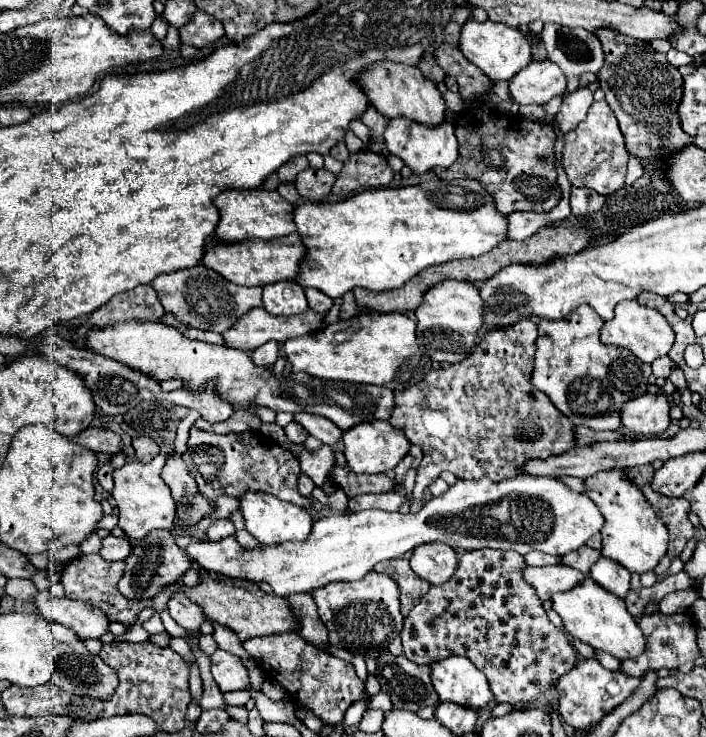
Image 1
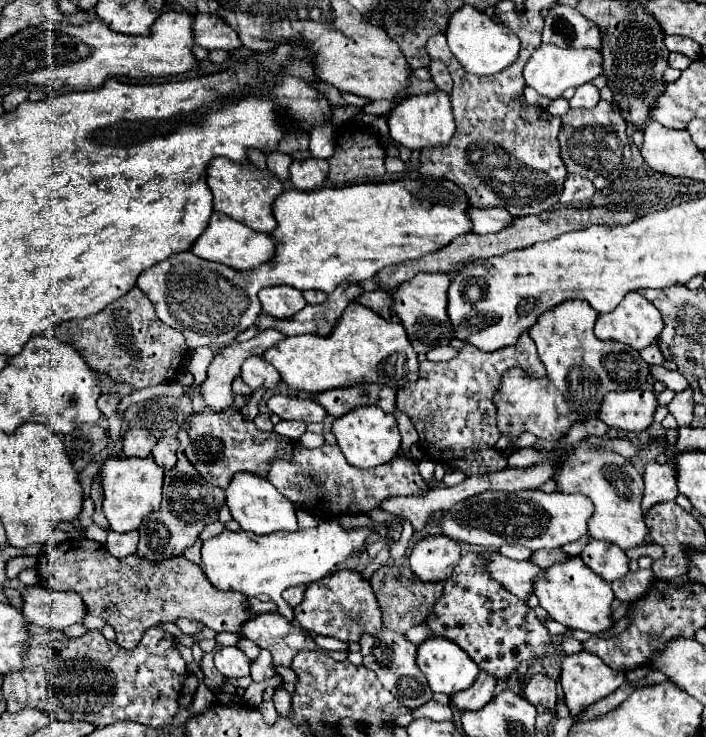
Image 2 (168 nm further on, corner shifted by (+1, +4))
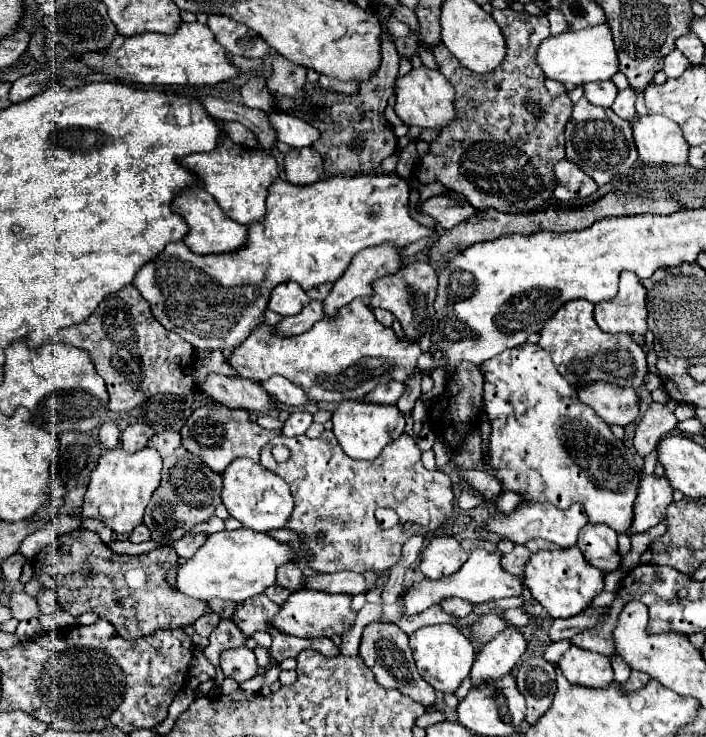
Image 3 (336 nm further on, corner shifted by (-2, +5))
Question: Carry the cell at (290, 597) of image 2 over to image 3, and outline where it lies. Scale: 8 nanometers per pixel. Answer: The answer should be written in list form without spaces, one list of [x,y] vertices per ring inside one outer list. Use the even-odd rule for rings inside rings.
[[[291,562],[281,564],[277,568],[277,584],[281,584],[283,588],[289,588],[291,592],[299,590],[301,588],[301,570],[297,568],[297,564],[291,564]]]

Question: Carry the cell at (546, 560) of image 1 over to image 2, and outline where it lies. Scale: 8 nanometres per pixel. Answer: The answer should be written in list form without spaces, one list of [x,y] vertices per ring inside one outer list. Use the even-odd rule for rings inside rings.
[[[504,545],[500,549],[502,555],[510,557],[510,559],[516,559],[516,561],[524,561],[524,559],[530,559],[532,557],[532,549],[526,549],[526,547],[520,547],[520,545]]]

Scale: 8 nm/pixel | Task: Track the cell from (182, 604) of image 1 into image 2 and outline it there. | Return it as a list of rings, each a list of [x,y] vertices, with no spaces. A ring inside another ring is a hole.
[[[182,617],[182,619],[178,619],[176,621],[176,625],[178,625],[178,629],[182,631],[182,633],[196,633],[198,629],[202,629],[204,625],[200,623],[200,621],[192,621],[192,619],[186,619],[186,617]]]

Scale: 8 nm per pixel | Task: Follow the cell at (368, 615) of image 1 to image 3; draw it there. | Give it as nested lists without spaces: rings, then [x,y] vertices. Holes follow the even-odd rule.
[[[299,590],[299,592],[291,592],[291,596],[285,600],[281,610],[269,620],[269,624],[279,632],[297,638],[317,638],[317,636],[333,638],[333,634],[343,634],[353,620],[355,620],[355,612],[351,612],[351,596]]]

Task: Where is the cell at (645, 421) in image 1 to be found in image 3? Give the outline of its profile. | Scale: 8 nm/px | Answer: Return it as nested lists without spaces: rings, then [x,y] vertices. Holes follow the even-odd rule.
[[[591,382],[583,388],[579,388],[577,396],[581,402],[589,404],[607,424],[627,426],[639,416],[639,398],[635,394],[635,390],[631,390],[631,388],[619,388],[617,384],[609,384],[609,382]]]

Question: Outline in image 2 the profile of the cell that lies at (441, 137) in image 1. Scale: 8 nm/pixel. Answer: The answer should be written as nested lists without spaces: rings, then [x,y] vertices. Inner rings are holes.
[[[438,91],[432,95],[410,95],[390,111],[388,125],[390,125],[390,137],[398,145],[410,151],[448,145],[454,135],[454,117],[450,109],[450,97],[444,91]]]

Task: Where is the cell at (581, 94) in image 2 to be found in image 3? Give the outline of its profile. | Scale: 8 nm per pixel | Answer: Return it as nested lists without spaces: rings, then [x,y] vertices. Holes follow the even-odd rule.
[[[607,80],[607,82],[593,82],[593,84],[585,84],[585,98],[591,102],[591,104],[597,104],[597,106],[603,106],[603,108],[609,108],[617,96],[617,86]]]

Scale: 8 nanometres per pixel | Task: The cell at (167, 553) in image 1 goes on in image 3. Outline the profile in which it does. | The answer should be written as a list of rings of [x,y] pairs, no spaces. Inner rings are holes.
[[[177,448],[171,456],[163,458],[163,480],[145,508],[143,522],[151,530],[155,542],[169,544],[187,534],[195,524],[209,520],[217,504],[221,504],[221,474],[207,468],[201,458],[189,454],[185,448]]]

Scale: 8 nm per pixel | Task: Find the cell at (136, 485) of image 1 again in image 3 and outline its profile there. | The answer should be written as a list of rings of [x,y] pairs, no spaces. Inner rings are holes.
[[[121,448],[107,450],[97,458],[97,466],[91,472],[91,482],[83,498],[81,520],[101,520],[117,534],[129,534],[143,522],[143,510],[147,508],[157,484],[161,482],[161,456],[153,448],[139,452],[125,452]]]

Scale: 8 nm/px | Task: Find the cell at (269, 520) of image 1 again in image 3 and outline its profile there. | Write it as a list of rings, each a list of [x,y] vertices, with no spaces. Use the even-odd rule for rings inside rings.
[[[237,458],[223,470],[221,476],[223,476],[221,500],[227,512],[233,518],[237,518],[245,528],[267,532],[273,528],[283,528],[287,524],[289,514],[293,512],[293,496],[289,484],[281,480],[277,474],[269,472],[267,468],[249,458]]]

